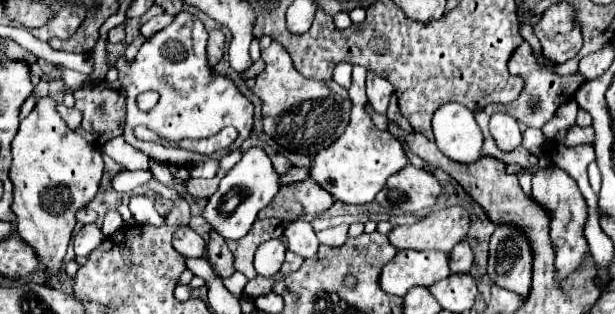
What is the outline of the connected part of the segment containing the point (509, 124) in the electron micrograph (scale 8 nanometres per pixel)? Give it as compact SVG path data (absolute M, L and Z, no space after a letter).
M496 113L492 119L490 119L490 133L496 141L496 147L500 151L514 151L522 145L522 133L520 133L520 127L518 123L510 117L510 115L504 115L504 113Z

